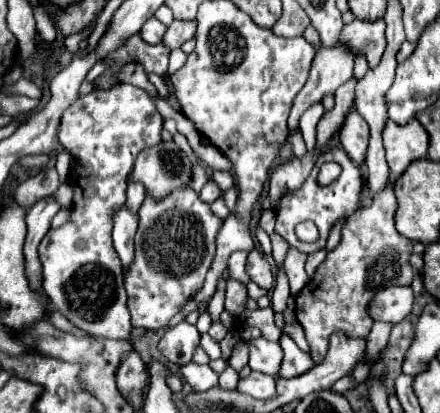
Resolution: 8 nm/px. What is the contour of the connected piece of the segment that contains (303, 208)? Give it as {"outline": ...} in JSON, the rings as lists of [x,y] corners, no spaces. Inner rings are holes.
{"outline":[[[330,148],[330,150],[326,150],[326,152],[322,152],[322,154],[318,156],[318,160],[316,160],[316,164],[314,164],[314,168],[312,168],[308,180],[304,182],[304,186],[302,186],[300,190],[292,192],[290,196],[286,196],[286,198],[280,202],[280,210],[278,210],[278,218],[276,218],[276,232],[278,232],[290,246],[294,246],[294,248],[298,248],[298,250],[302,250],[302,252],[306,252],[306,254],[310,254],[310,252],[314,252],[314,250],[320,250],[320,242],[326,242],[328,232],[330,232],[330,228],[334,226],[334,222],[336,222],[338,218],[342,218],[342,216],[354,214],[354,212],[360,208],[360,190],[362,190],[362,170],[348,158],[348,154],[344,152],[344,148]],[[330,160],[334,160],[334,162],[338,162],[338,164],[342,166],[342,174],[340,174],[340,178],[336,178],[332,184],[320,186],[320,184],[316,182],[318,170],[320,170],[320,166],[322,166],[324,162],[330,162]],[[304,220],[312,220],[312,222],[318,226],[318,230],[320,230],[320,240],[318,240],[318,242],[314,242],[314,244],[304,244],[304,242],[300,242],[300,240],[296,238],[294,228],[296,228],[296,224],[300,224],[300,222],[304,222]]]}

